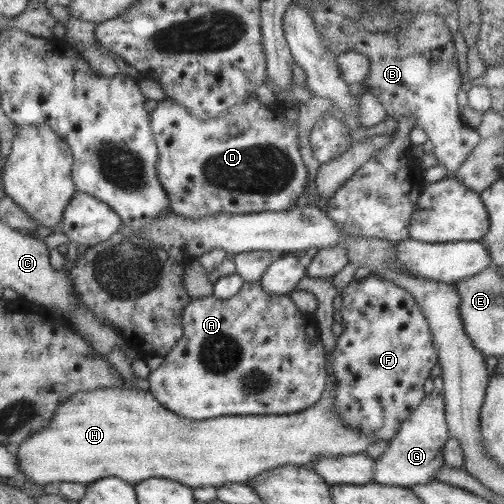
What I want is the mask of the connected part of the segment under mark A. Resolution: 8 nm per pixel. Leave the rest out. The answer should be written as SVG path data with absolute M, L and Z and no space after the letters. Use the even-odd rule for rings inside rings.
M258 281L244 282L241 288L228 299L218 299L212 294L204 297L195 297L187 301L181 309L182 335L181 338L171 347L171 350L163 357L162 363L149 371L147 380L148 391L154 399L169 412L174 412L183 418L193 420L210 419L218 416L229 416L229 414L291 414L302 411L304 408L313 406L325 390L329 380L327 369L327 354L323 343L315 340L317 334L309 334L307 328L307 318L305 313L299 312L290 297L285 294L267 294L260 288Z

